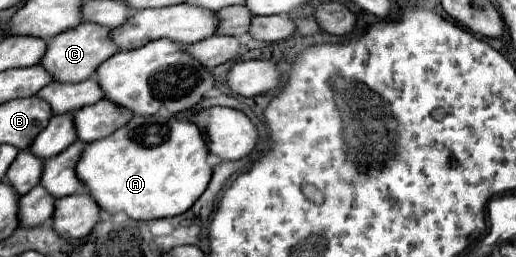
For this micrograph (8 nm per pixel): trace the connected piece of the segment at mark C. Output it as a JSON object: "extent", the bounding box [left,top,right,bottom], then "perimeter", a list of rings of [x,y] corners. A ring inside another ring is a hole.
{"extent":[40,21,120,83],"perimeter":[[[84,21],[78,27],[64,31],[60,35],[56,35],[54,39],[50,39],[46,55],[40,63],[46,67],[46,71],[50,75],[54,75],[56,81],[62,81],[62,83],[86,81],[86,79],[94,77],[100,63],[104,63],[108,57],[112,57],[120,51],[120,49],[116,49],[116,45],[112,45],[110,33],[112,33],[112,29],[104,29],[102,25],[92,25],[90,21]]]}

